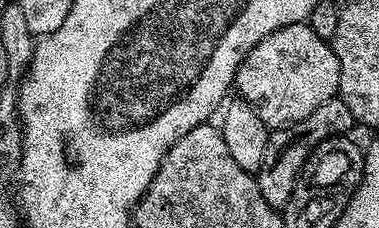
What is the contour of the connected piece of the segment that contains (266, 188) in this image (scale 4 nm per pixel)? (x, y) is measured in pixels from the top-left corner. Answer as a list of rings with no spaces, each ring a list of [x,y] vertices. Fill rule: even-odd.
[[[336,95],[321,103],[321,107],[313,111],[313,115],[305,115],[305,119],[274,130],[268,136],[265,159],[261,159],[261,167],[257,174],[259,190],[261,195],[265,195],[265,203],[269,203],[269,207],[282,211],[293,195],[293,187],[299,182],[303,164],[307,162],[311,152],[325,139],[346,134],[347,128],[352,128],[355,124],[349,107],[345,107],[342,99]]]

